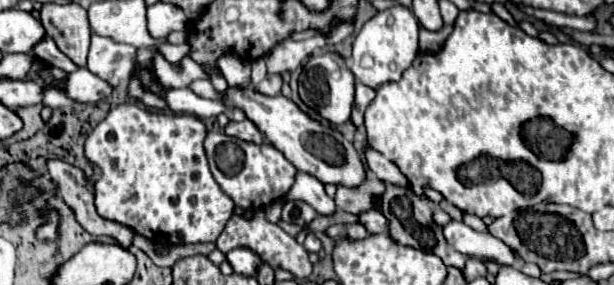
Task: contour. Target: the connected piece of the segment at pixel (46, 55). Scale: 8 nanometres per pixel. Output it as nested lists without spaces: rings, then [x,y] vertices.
[[[45,37],[43,43],[37,43],[33,49],[33,55],[45,63],[51,63],[51,65],[65,69],[67,73],[79,69],[79,65],[75,65],[63,51],[59,51],[59,47],[55,45],[55,41],[51,37]]]

